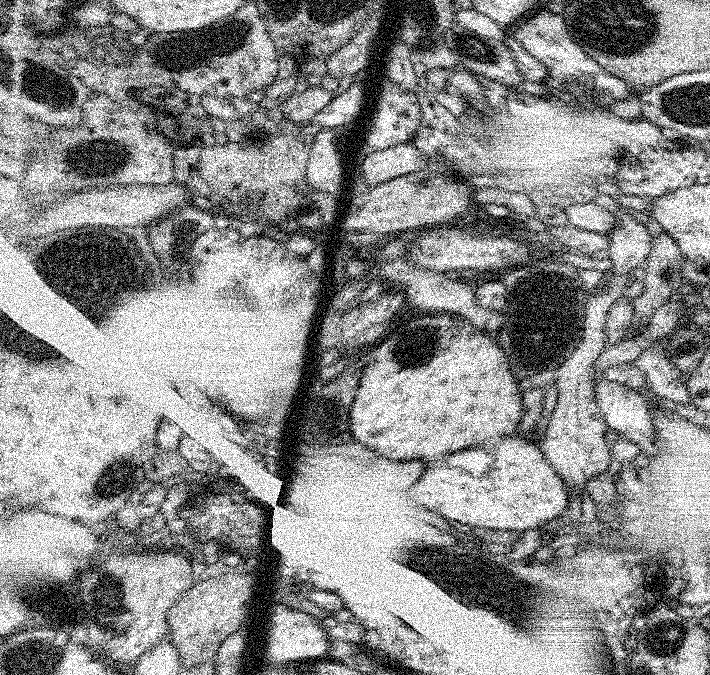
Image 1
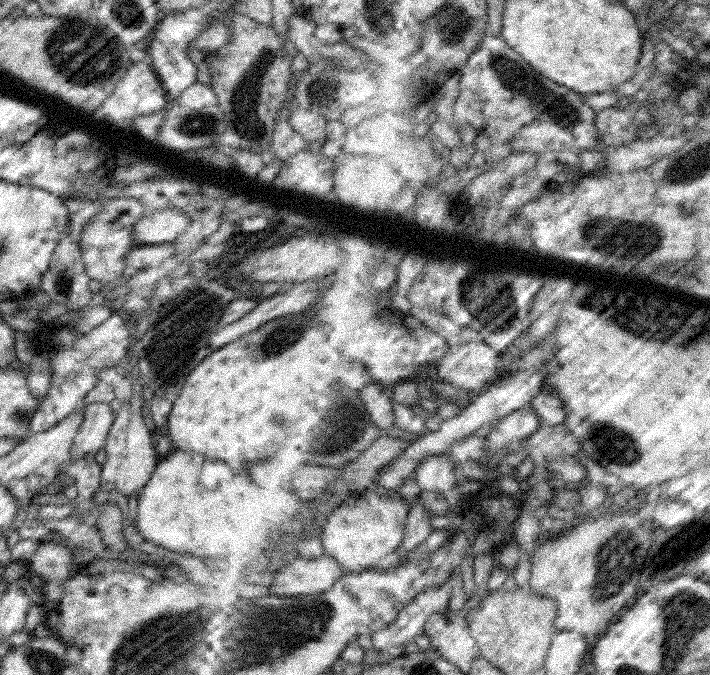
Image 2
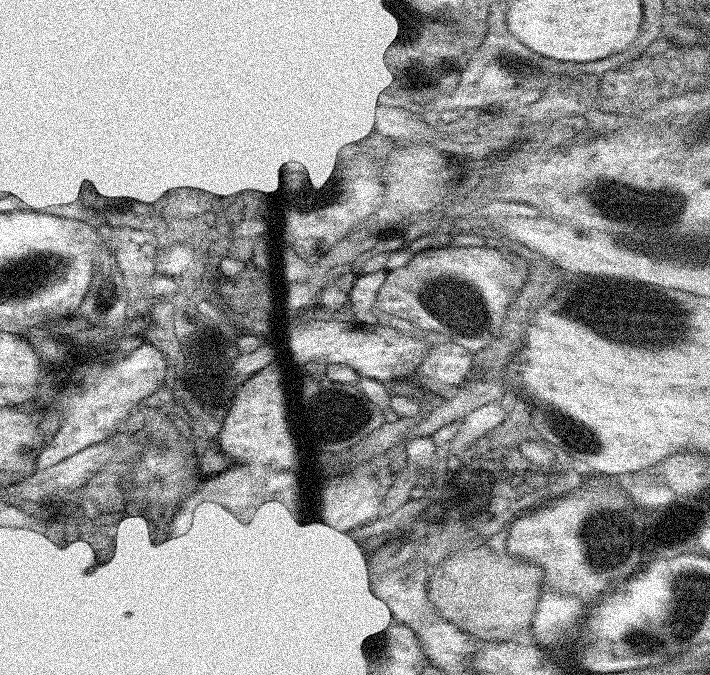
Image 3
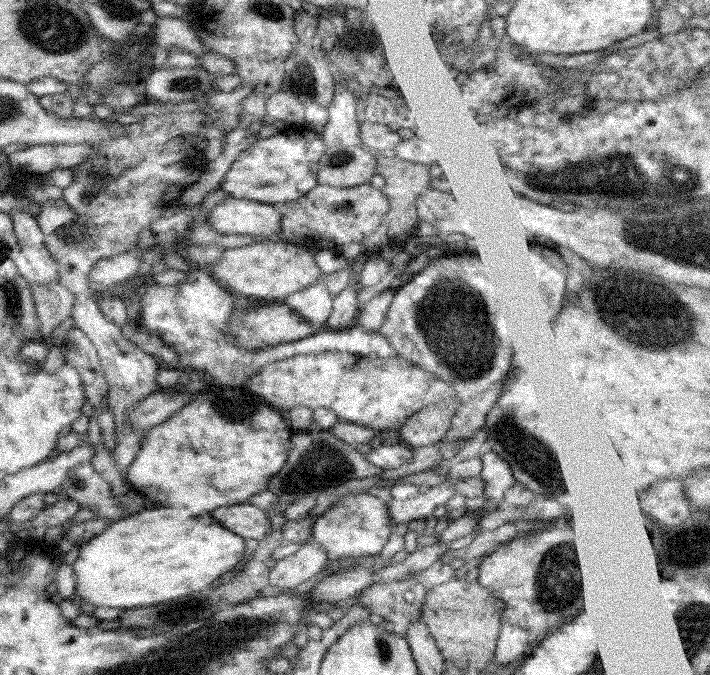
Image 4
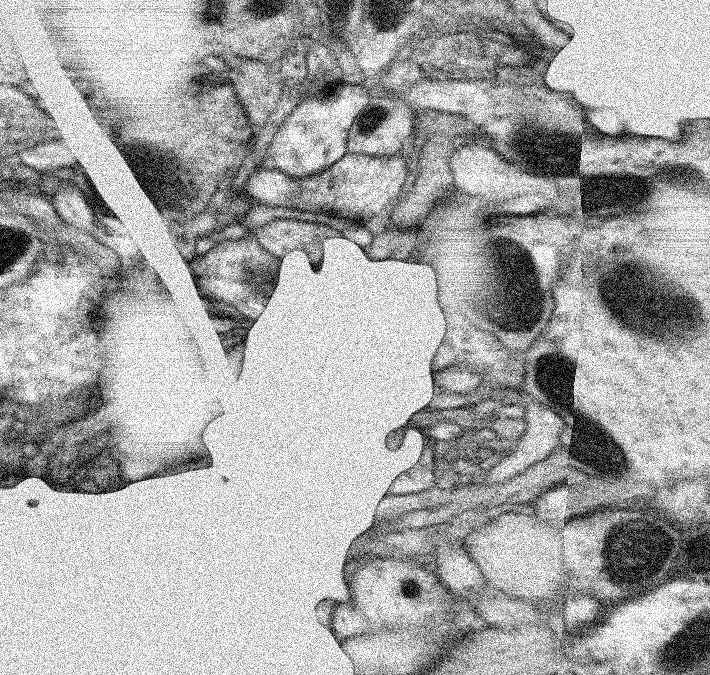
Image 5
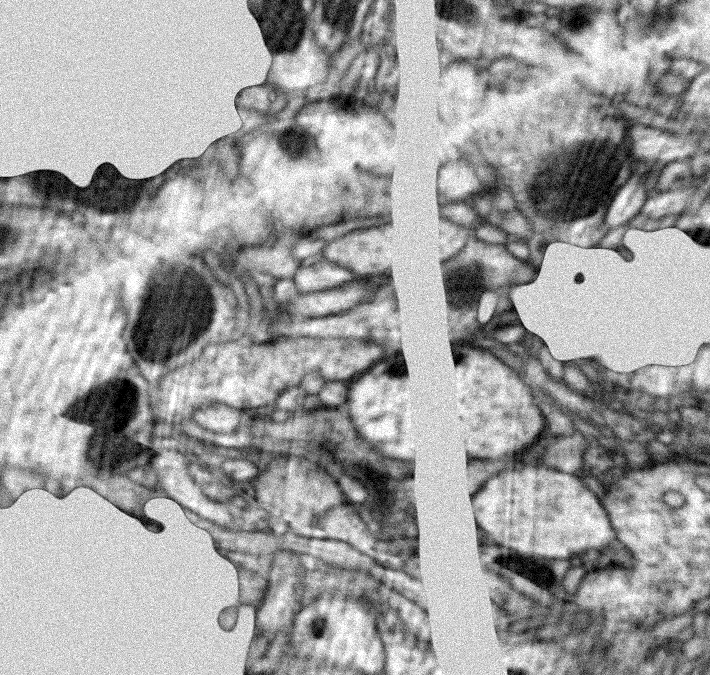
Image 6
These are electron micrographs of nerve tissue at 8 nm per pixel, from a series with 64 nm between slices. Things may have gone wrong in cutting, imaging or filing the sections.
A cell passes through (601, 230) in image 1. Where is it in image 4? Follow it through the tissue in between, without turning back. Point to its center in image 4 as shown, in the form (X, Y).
(111, 270)

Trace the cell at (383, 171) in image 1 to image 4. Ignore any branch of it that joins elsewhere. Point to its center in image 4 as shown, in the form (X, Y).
(232, 217)

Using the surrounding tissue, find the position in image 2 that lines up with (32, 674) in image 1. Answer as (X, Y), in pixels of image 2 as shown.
(687, 623)

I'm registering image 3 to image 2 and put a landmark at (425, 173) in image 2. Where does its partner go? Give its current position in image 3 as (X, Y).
(414, 135)

